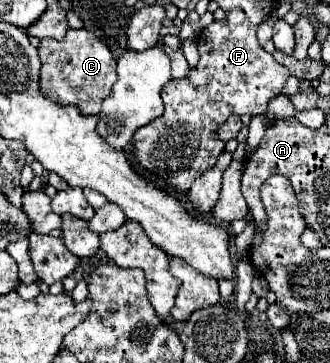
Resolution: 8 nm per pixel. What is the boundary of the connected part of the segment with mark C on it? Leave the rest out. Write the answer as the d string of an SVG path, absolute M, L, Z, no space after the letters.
M68 29L64 41L42 39L38 47L42 61L42 93L60 105L76 105L84 115L98 115L100 103L116 81L116 59L110 49L86 29Z

